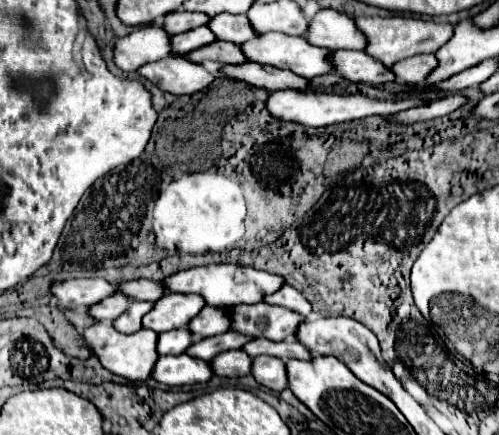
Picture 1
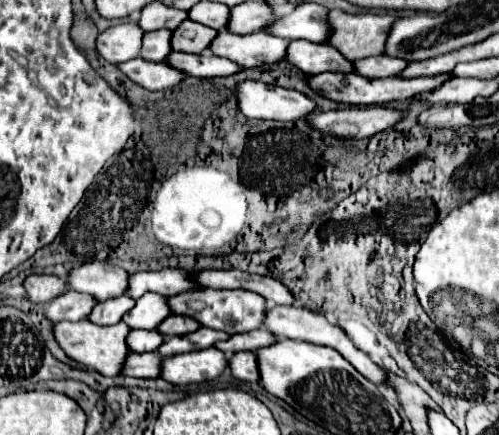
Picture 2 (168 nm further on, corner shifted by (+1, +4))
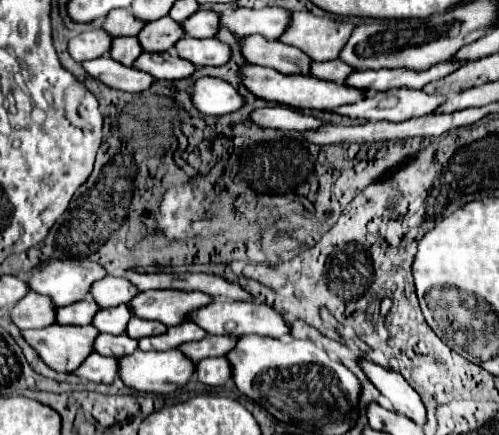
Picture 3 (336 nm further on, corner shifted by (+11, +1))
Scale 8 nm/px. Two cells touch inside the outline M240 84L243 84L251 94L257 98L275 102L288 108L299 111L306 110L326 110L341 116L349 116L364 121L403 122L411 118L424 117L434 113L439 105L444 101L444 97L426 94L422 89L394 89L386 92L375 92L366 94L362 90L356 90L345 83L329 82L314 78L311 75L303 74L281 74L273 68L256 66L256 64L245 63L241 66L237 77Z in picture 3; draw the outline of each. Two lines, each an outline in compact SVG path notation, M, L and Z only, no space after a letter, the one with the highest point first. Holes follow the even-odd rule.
M249 63L241 66L236 78L240 80L240 84L243 84L257 98L267 100L267 102L275 102L275 104L284 105L299 111L313 111L314 109L330 111L330 109L337 106L363 100L367 95L362 90L345 86L345 83L329 82L328 80L314 78L311 75L281 74L281 72L277 72L273 68L256 66L256 64Z
M394 89L367 94L366 98L330 109L341 116L364 121L403 122L434 113L444 97L426 94L422 89Z

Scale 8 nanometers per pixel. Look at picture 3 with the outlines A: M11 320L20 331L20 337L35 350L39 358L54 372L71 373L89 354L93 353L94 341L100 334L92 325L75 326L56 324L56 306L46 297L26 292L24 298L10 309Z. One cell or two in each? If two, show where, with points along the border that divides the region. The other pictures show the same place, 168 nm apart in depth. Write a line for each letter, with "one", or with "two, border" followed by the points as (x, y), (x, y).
A: two, border (55, 323), (53, 322), (43, 327), (22, 329), (20, 331)

